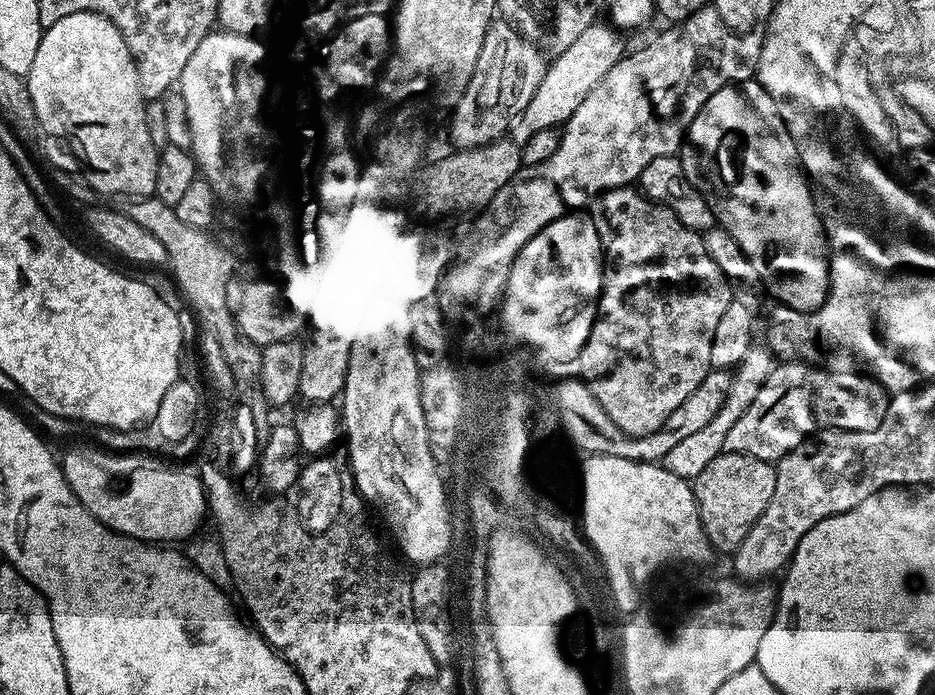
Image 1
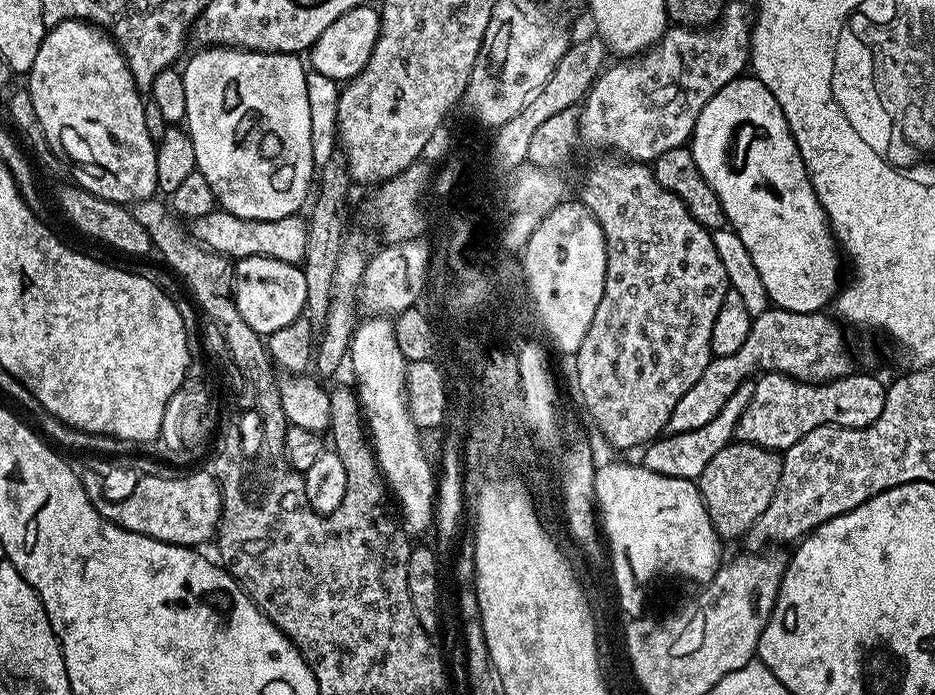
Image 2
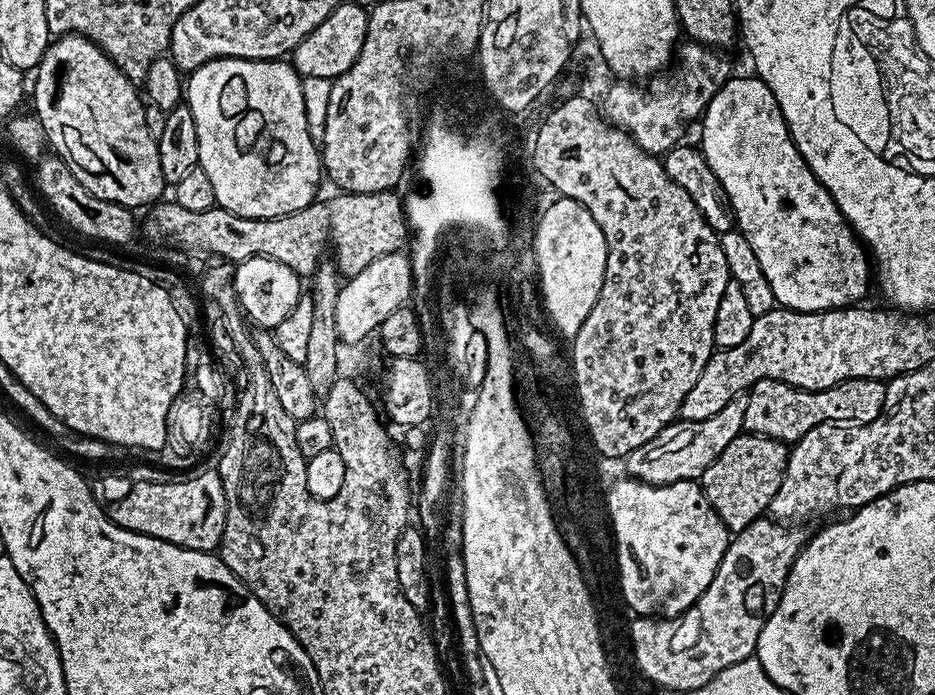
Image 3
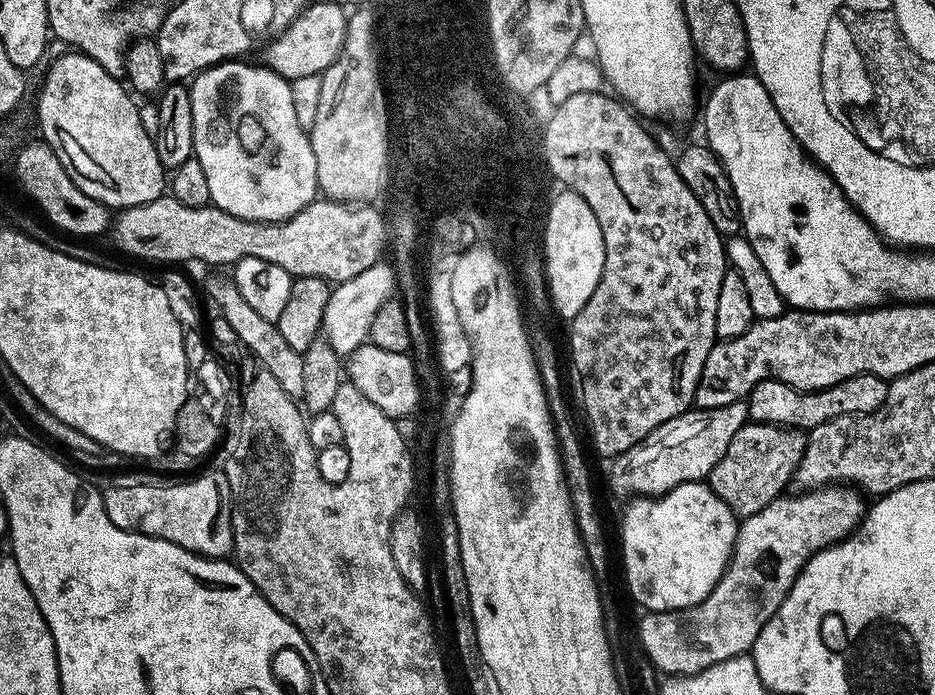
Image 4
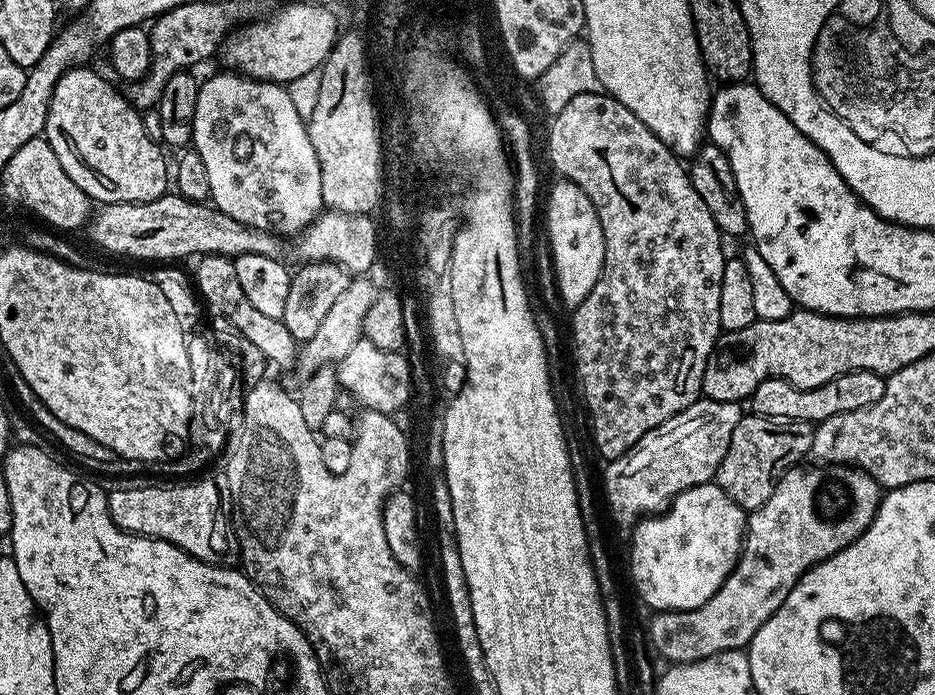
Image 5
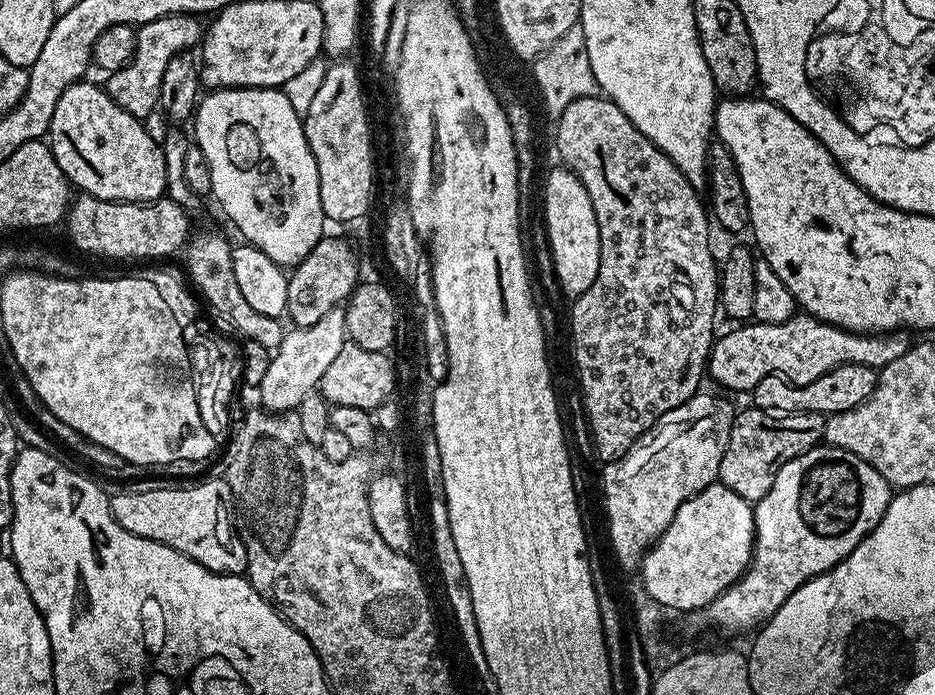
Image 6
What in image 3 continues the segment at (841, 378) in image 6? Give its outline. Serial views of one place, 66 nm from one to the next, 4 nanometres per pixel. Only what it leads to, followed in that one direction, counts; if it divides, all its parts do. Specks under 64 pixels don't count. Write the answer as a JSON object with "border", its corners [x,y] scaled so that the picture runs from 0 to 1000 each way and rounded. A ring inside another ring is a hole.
{"border":[[[913,544],[893,553],[878,564],[864,564],[861,558],[848,558],[834,547],[812,547],[799,565],[796,622],[810,627],[822,627],[826,633],[850,636],[857,633],[871,613],[887,607],[914,607],[929,610],[945,594],[950,560],[947,548],[930,544]]]}

